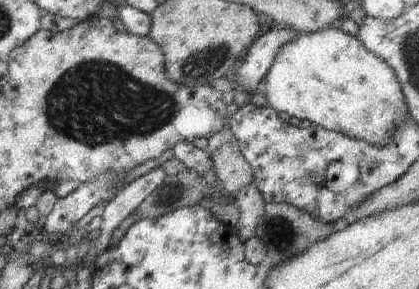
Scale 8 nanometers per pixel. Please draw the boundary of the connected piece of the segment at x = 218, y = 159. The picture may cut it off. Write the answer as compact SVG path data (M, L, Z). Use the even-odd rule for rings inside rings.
M229 135L212 154L214 174L223 188L235 196L243 186L252 182L252 170L241 154L238 140Z

